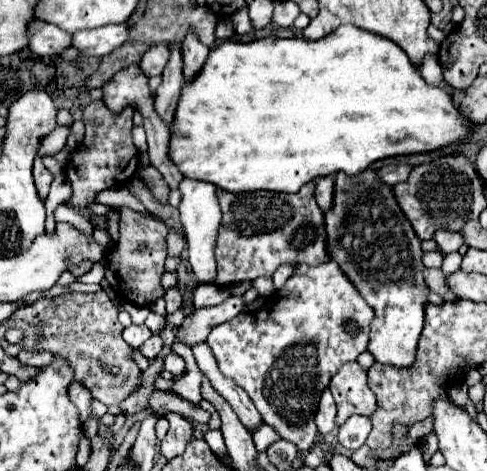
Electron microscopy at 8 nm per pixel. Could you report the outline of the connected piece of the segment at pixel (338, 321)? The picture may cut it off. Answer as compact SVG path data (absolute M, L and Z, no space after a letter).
M323 262L313 268L297 266L285 286L277 290L261 310L239 314L237 318L215 326L207 336L207 346L217 360L219 372L243 386L265 424L269 424L281 438L293 442L301 452L307 452L317 438L315 412L319 408L319 396L323 394L323 388L329 386L331 376L345 362L357 360L357 356L367 350L373 318L373 308L363 302L361 294L335 262Z

